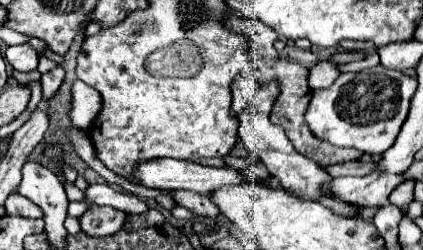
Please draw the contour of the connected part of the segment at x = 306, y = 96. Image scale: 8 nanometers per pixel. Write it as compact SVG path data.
M279 59L279 61L263 61L263 71L257 75L257 79L261 83L269 81L269 79L277 79L281 83L281 95L277 97L275 105L273 105L273 111L271 111L271 119L273 123L281 125L287 139L293 143L293 147L313 159L319 167L327 167L327 165L335 165L335 163L343 163L343 161L353 161L353 159L359 159L361 153L357 149L341 149L341 147L333 147L331 143L325 143L321 139L317 139L311 131L309 131L309 125L305 123L305 111L309 107L309 99L311 99L311 89L307 85L307 75L309 75L309 69L299 65L299 63L291 63L291 61L285 61L285 59Z

